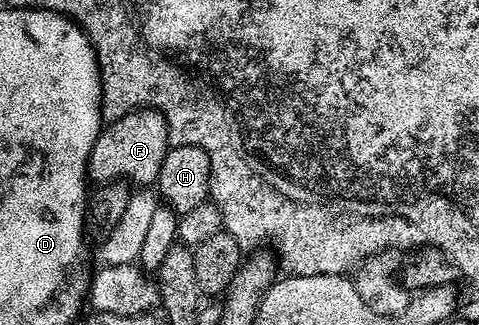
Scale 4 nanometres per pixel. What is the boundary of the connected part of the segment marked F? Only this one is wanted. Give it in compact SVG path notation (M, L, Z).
M153 107L129 111L124 117L107 122L99 131L98 140L96 145L92 145L92 153L86 166L89 182L94 185L114 185L119 181L130 185L153 184L171 146L170 130L162 114Z

